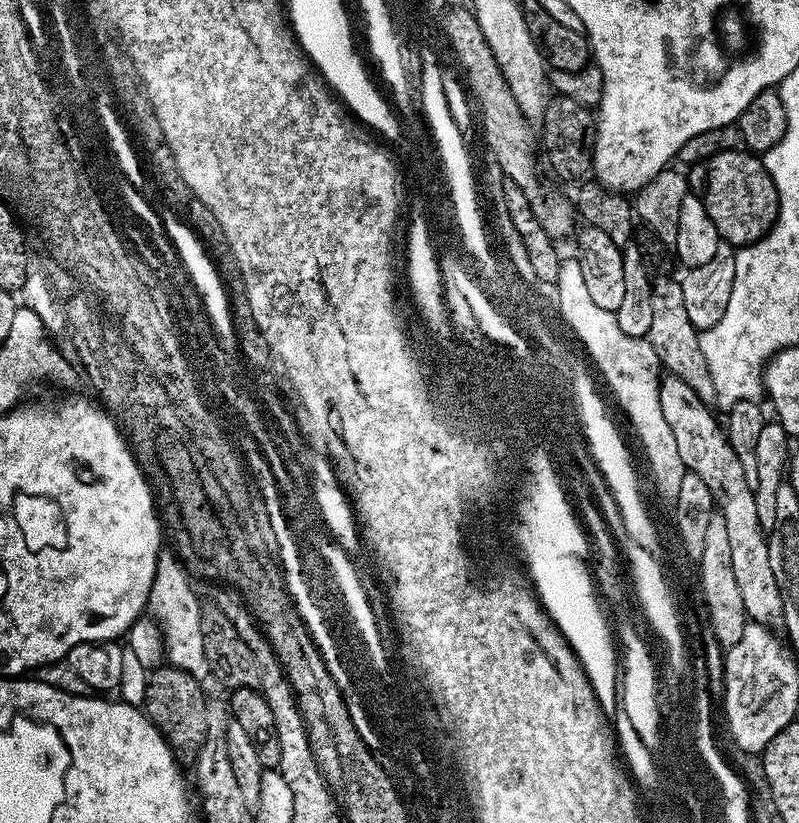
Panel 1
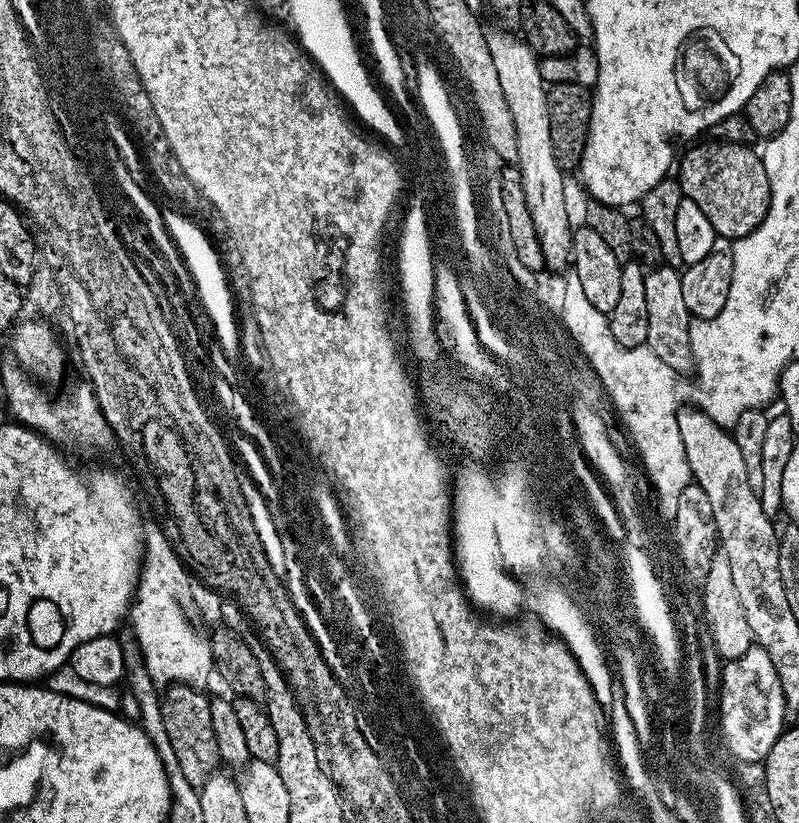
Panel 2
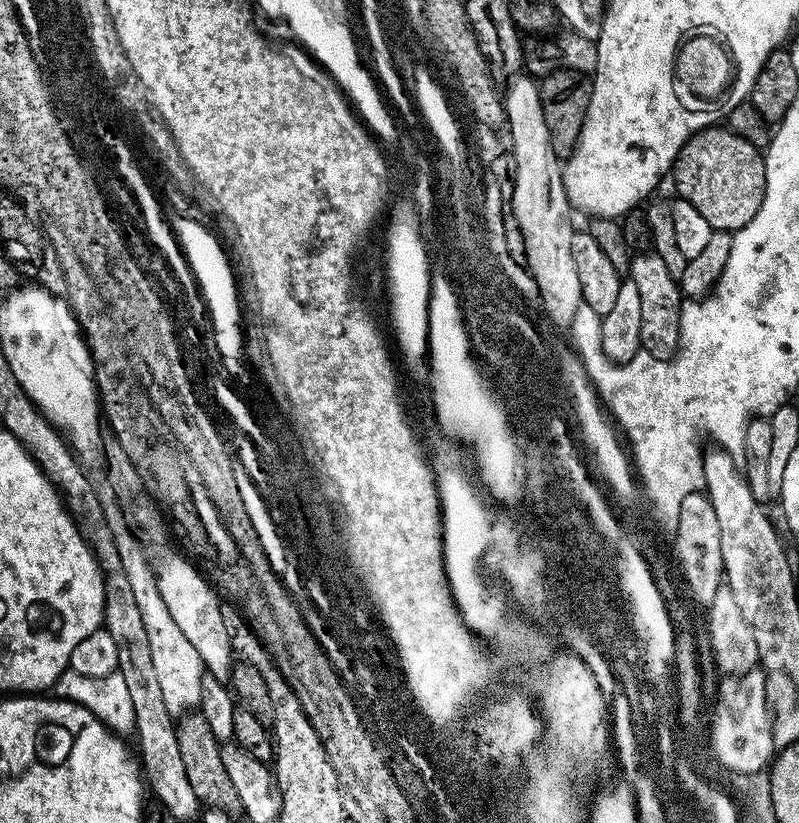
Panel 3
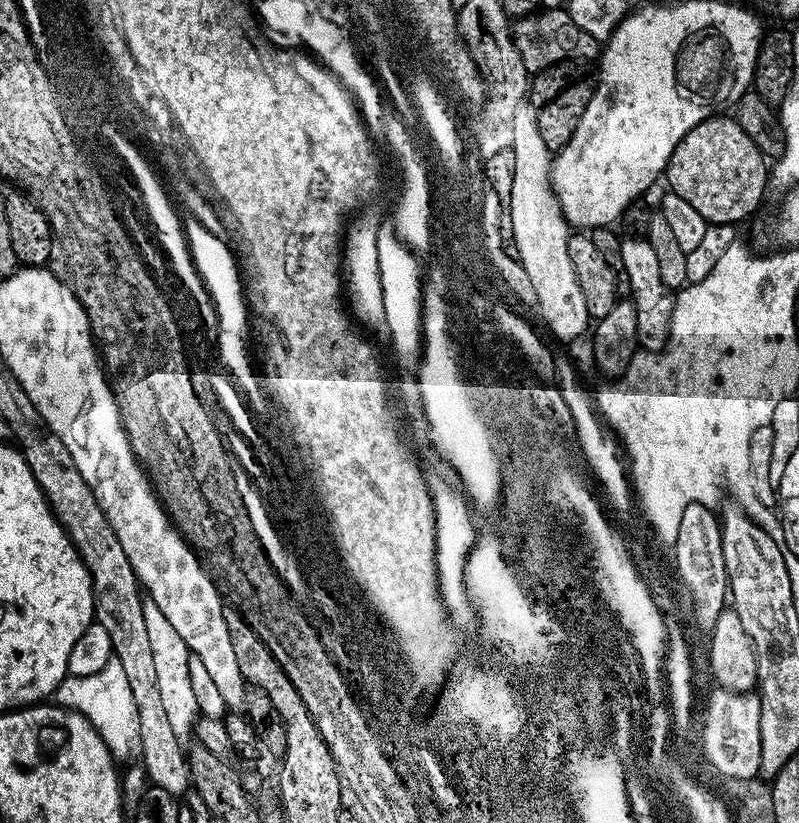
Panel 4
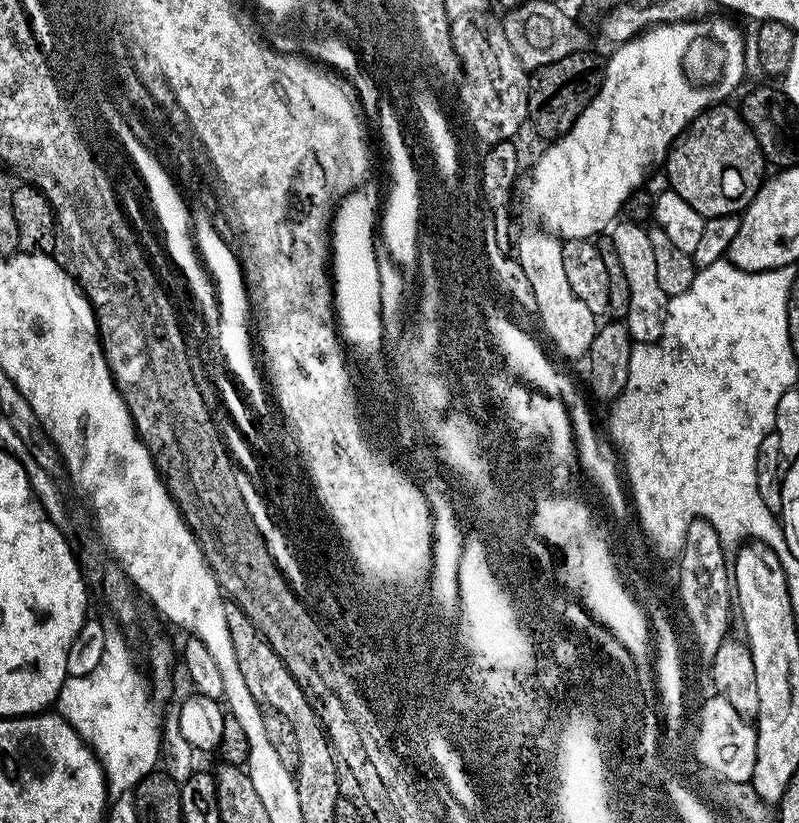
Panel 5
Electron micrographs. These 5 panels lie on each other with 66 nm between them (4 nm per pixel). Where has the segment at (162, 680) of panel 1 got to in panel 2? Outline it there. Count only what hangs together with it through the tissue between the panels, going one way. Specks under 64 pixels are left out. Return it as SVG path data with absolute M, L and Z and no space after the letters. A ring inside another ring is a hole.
M170 683L163 689L163 703L160 706L170 746L174 746L174 758L178 758L178 766L186 780L195 786L203 784L206 774L211 773L218 764L214 722L210 722L212 700L204 697L200 690L190 683Z

